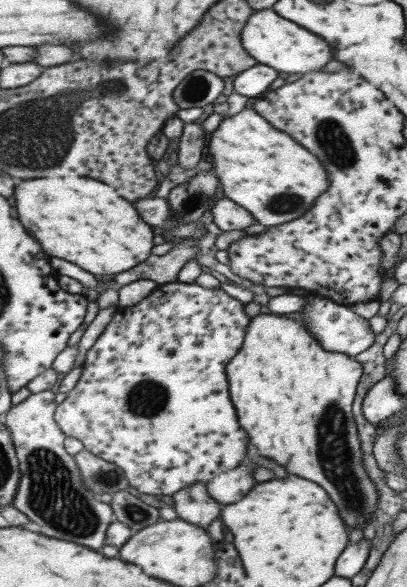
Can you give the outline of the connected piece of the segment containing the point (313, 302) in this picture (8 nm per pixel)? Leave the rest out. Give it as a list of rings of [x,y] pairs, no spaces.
[[[313,295],[305,296],[305,298],[307,298],[307,303],[301,309],[303,322],[311,332],[311,336],[315,337],[315,340],[319,340],[323,350],[339,352],[352,357],[365,351],[373,343],[375,334],[371,333],[368,320],[352,313],[348,306],[329,301],[321,296]]]

